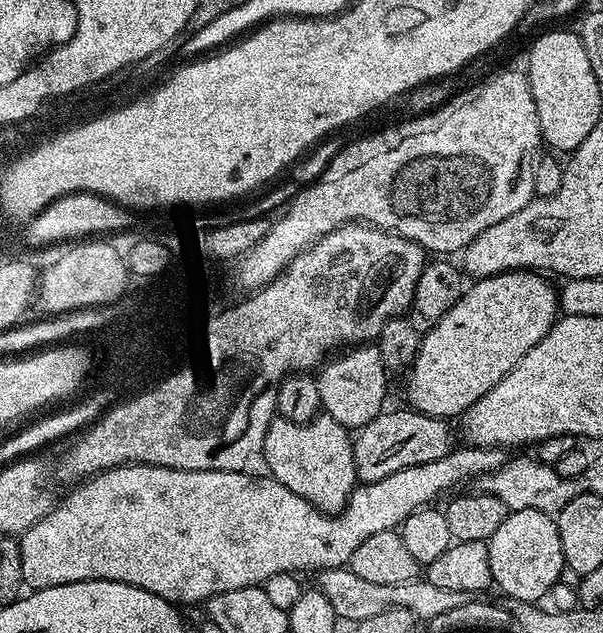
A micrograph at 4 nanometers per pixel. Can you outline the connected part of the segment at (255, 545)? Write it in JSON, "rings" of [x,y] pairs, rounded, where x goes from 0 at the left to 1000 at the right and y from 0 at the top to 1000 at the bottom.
{"rings":[[[776,703],[753,705],[750,712],[743,712],[728,728],[708,728],[708,735],[682,735],[675,741],[662,741],[662,747],[648,747],[648,754],[635,754],[635,760],[620,763],[599,763],[585,771],[579,780],[579,790],[572,795],[572,806],[564,810],[534,810],[522,798],[516,798],[502,784],[483,779],[468,763],[459,761],[451,754],[439,757],[418,757],[406,750],[405,742],[398,744],[305,744],[289,738],[259,738],[249,731],[212,731],[207,738],[187,738],[181,744],[166,744],[123,768],[121,776],[108,790],[96,793],[78,817],[71,817],[51,836],[45,836],[40,845],[33,847],[35,878],[38,880],[38,912],[40,926],[48,930],[78,930],[91,924],[118,924],[131,918],[197,918],[211,924],[224,924],[231,930],[244,930],[244,937],[257,937],[257,943],[270,943],[277,951],[289,956],[300,953],[333,953],[345,954],[350,943],[363,937],[383,937],[383,930],[403,930],[405,927],[423,927],[438,924],[443,912],[456,912],[456,905],[484,902],[534,904],[551,896],[570,896],[579,888],[582,874],[609,855],[609,848],[622,848],[622,842],[635,842],[663,834],[667,823],[697,804],[710,801],[730,782],[743,784],[750,769],[758,769],[763,763],[789,760],[801,750],[811,750],[841,730],[841,712],[834,706],[779,706]]]}

